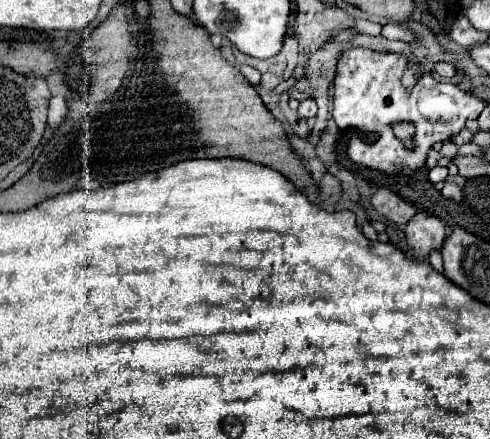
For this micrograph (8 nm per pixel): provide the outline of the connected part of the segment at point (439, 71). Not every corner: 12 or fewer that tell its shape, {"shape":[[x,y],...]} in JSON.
{"shape":[[435,63],[433,73],[441,79],[451,79],[457,73],[453,65]]}

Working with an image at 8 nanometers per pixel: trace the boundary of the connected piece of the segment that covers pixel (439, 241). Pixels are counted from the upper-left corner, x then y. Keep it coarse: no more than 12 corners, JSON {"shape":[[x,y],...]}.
{"shape":[[427,211],[405,225],[413,259],[443,245],[445,225]]}

